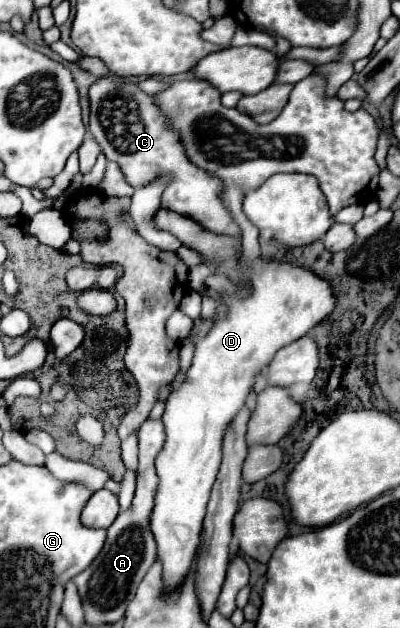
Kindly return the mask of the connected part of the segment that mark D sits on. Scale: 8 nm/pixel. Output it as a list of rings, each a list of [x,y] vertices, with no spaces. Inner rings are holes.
[[[161,207],[153,221],[157,229],[175,235],[185,247],[199,253],[205,265],[213,265],[215,275],[225,275],[237,287],[251,287],[245,297],[219,293],[219,301],[202,294],[201,319],[211,321],[211,329],[205,337],[197,337],[195,329],[191,329],[189,339],[195,347],[193,363],[185,383],[179,391],[169,395],[165,405],[163,421],[167,441],[157,457],[159,489],[151,529],[159,549],[157,557],[161,559],[165,573],[163,593],[173,597],[177,595],[181,581],[185,581],[185,569],[191,567],[195,547],[199,545],[205,505],[221,465],[221,447],[229,423],[245,405],[247,395],[255,385],[255,377],[269,365],[273,355],[281,347],[307,335],[307,331],[333,311],[335,293],[329,281],[306,267],[283,261],[251,261],[243,265],[235,237],[213,233],[169,209]],[[219,303],[227,307],[225,317],[217,317],[215,313]]]

